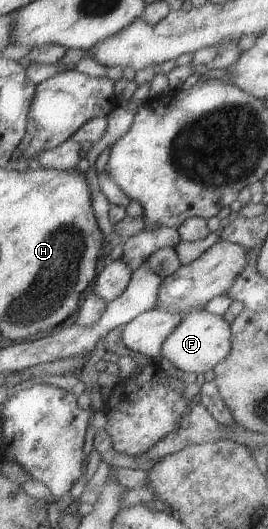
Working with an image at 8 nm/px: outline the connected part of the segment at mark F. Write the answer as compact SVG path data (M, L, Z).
M192 310L182 317L178 327L166 337L160 349L162 361L177 372L195 373L203 376L207 371L225 360L232 347L232 331L230 323L221 315L213 314L208 310Z

